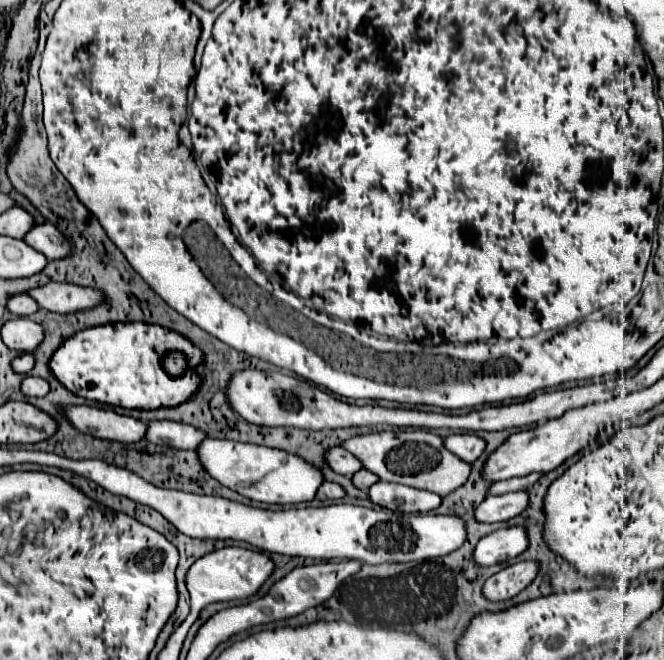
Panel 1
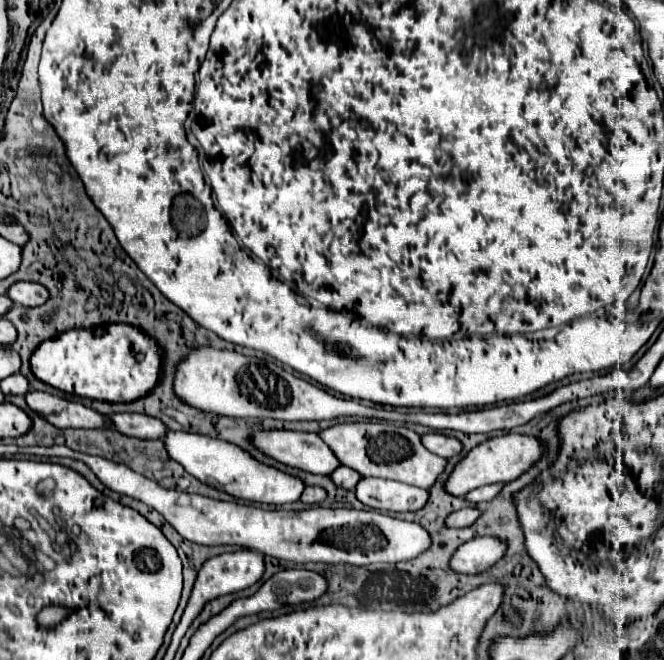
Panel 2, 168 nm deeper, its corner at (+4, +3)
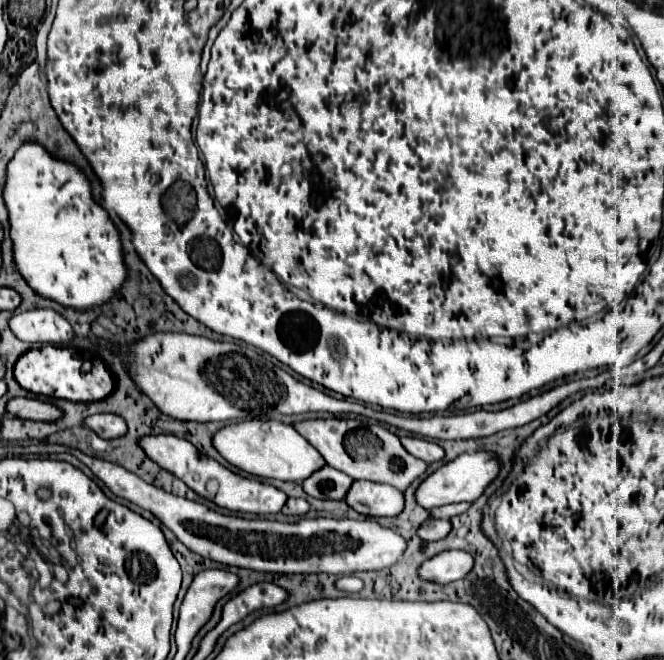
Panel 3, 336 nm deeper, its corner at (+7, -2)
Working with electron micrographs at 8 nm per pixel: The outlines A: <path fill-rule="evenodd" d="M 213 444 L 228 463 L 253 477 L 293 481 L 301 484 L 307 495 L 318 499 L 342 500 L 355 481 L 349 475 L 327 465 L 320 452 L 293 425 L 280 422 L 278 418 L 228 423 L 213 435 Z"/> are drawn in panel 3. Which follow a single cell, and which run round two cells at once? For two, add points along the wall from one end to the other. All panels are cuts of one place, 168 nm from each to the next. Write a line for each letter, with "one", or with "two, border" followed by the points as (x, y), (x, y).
A: two, border (326, 463), (313, 472), (300, 483)

